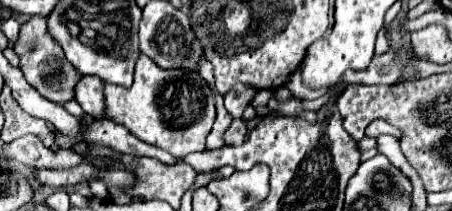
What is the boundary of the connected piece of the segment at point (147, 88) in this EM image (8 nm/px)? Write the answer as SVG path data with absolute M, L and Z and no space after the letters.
M139 56L131 88L105 84L105 106L113 122L125 126L139 140L167 150L177 160L183 160L189 152L205 152L205 138L215 122L211 88L197 72L163 70L147 56Z

